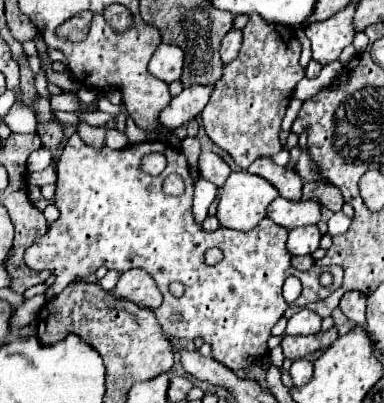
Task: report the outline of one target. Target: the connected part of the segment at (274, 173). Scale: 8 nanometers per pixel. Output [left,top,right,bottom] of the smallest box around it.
[248,158,302,200]

